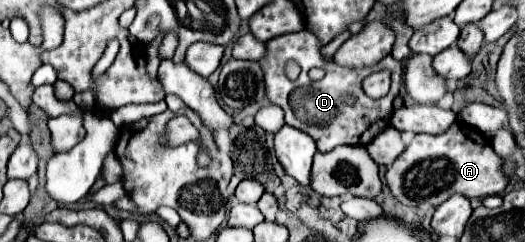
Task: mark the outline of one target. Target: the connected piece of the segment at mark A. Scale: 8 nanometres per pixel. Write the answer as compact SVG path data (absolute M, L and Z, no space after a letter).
M457 121L441 135L415 135L411 145L389 167L385 179L399 203L417 205L419 201L429 201L433 207L441 205L451 195L483 199L489 195L501 195L507 187L507 179L501 173L501 157L493 151L491 141L463 121Z

